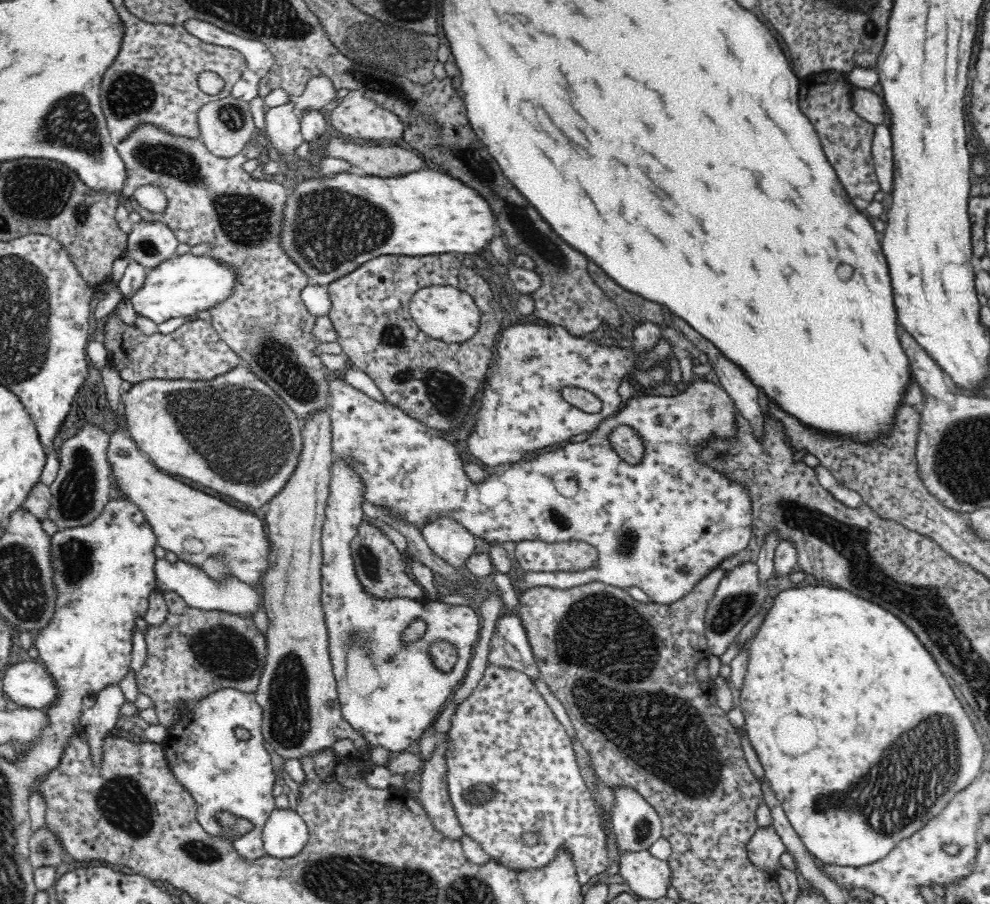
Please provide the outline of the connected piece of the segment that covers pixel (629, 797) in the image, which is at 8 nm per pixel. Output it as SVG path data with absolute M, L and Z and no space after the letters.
M612 788L616 804L611 820L619 852L648 851L662 837L661 817L631 788Z

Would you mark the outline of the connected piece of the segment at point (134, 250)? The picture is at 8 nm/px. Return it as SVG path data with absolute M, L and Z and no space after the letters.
M160 222L133 224L132 233L127 236L127 257L138 264L144 265L148 269L153 269L163 261L172 259L176 256L176 249L179 245L178 240L169 226Z

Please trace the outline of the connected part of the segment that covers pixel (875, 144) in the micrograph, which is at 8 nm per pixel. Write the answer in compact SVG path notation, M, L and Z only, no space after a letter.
M883 123L874 125L871 155L880 188L888 195L893 183L892 137L890 129Z

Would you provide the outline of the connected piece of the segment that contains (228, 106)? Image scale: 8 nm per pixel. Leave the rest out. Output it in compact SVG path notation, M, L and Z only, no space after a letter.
M231 96L217 97L214 101L204 104L198 114L200 123L200 140L204 146L214 155L220 158L236 156L244 150L246 144L254 140L258 129L252 121L250 105L247 102L236 100Z

